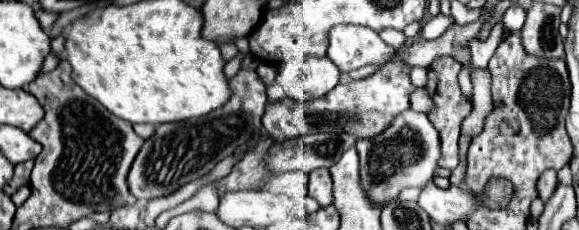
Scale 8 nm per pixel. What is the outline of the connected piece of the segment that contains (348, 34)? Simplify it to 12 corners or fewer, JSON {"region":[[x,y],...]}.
{"region":[[334,25],[328,57],[342,73],[394,53],[374,29]]}

